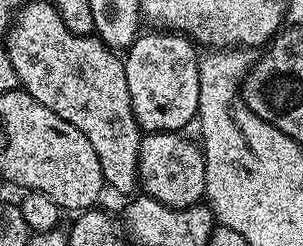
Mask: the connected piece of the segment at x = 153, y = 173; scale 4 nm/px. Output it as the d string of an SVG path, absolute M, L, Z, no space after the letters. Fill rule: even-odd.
M149 132L139 144L137 181L146 195L176 210L198 205L205 196L205 152L181 132Z

